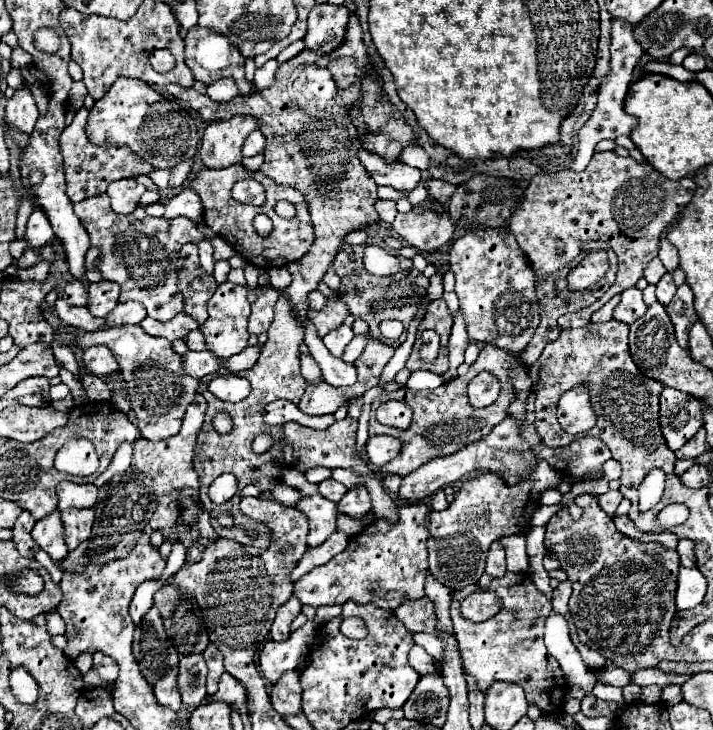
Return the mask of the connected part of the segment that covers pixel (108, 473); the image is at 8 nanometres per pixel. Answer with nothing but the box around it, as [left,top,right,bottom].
[95,444,131,488]

